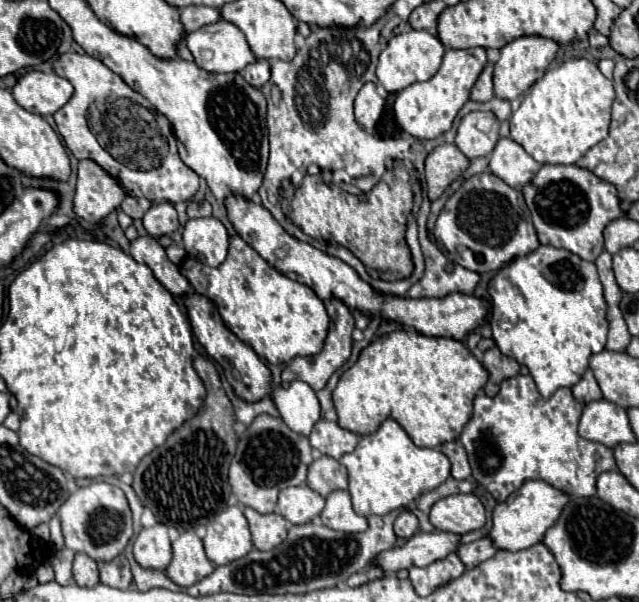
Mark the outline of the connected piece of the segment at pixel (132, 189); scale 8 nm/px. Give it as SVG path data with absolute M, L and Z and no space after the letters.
M77 52L61 54L53 62L53 70L59 76L67 78L75 88L71 100L63 108L59 108L53 114L53 118L59 134L63 136L67 148L77 160L83 158L95 160L101 168L105 168L105 172L109 172L127 190L129 196L145 196L153 202L171 202L171 204L185 202L195 196L195 192L199 190L199 176L179 158L177 138L171 130L169 120L161 112L157 112L147 98L143 98L139 92L129 88L121 80L121 76L111 72L103 62L87 54L77 54Z

